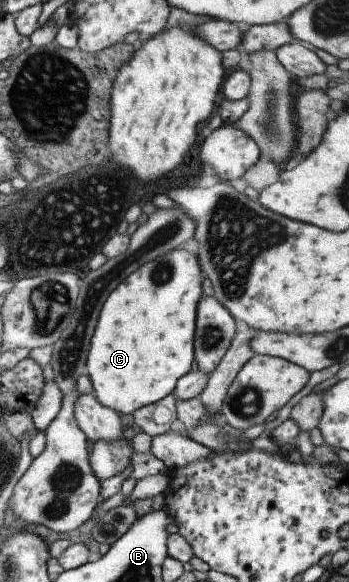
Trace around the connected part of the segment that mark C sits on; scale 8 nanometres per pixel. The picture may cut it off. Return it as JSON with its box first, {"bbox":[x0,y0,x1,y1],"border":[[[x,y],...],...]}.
{"bbox":[86,248,202,413],"border":[[[176,248],[130,272],[106,296],[86,354],[86,373],[96,401],[118,413],[132,413],[172,394],[176,381],[192,367],[196,305],[202,297],[200,265],[194,254]]]}

